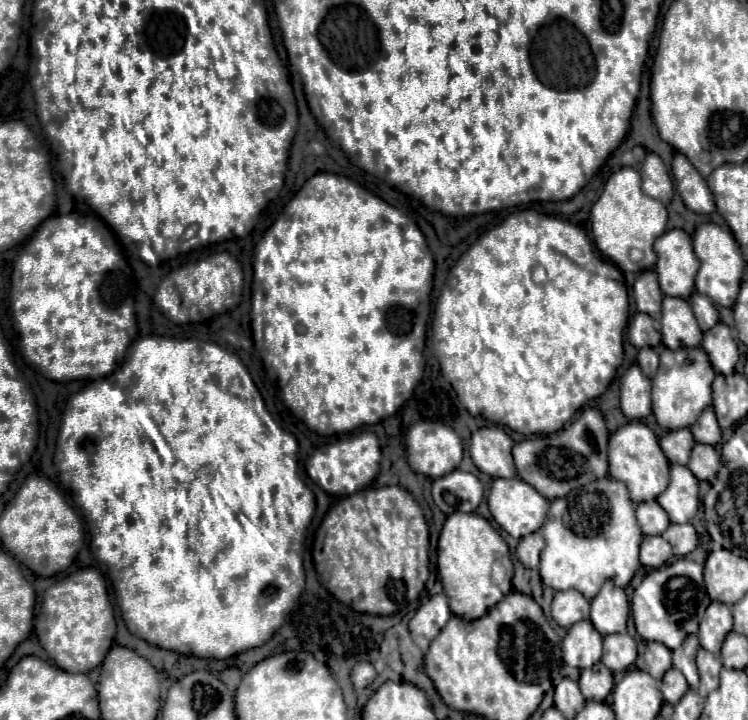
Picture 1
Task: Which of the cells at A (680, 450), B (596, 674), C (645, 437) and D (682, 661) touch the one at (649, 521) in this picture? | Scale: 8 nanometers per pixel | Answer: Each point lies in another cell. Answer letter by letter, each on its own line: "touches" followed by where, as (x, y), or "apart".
A: apart
B: apart
C: touches (645, 501)
D: apart

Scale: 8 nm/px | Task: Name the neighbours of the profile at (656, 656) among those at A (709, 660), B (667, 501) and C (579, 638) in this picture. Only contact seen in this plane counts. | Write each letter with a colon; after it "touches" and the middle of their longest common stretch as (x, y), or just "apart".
A: apart
B: apart
C: apart

